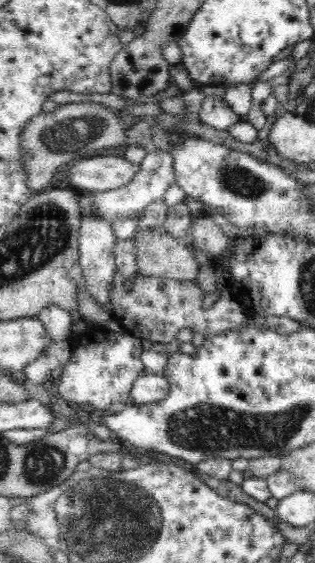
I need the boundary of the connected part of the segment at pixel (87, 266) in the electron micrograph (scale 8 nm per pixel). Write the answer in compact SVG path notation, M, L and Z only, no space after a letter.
M89 209L89 211L85 211L85 213L82 214L81 225L76 235L79 246L78 264L81 265L81 270L83 270L83 278L85 278L87 292L93 296L93 300L95 300L98 305L107 304L112 295L112 284L116 273L113 248L118 239L114 234L112 222L96 217L94 211Z

